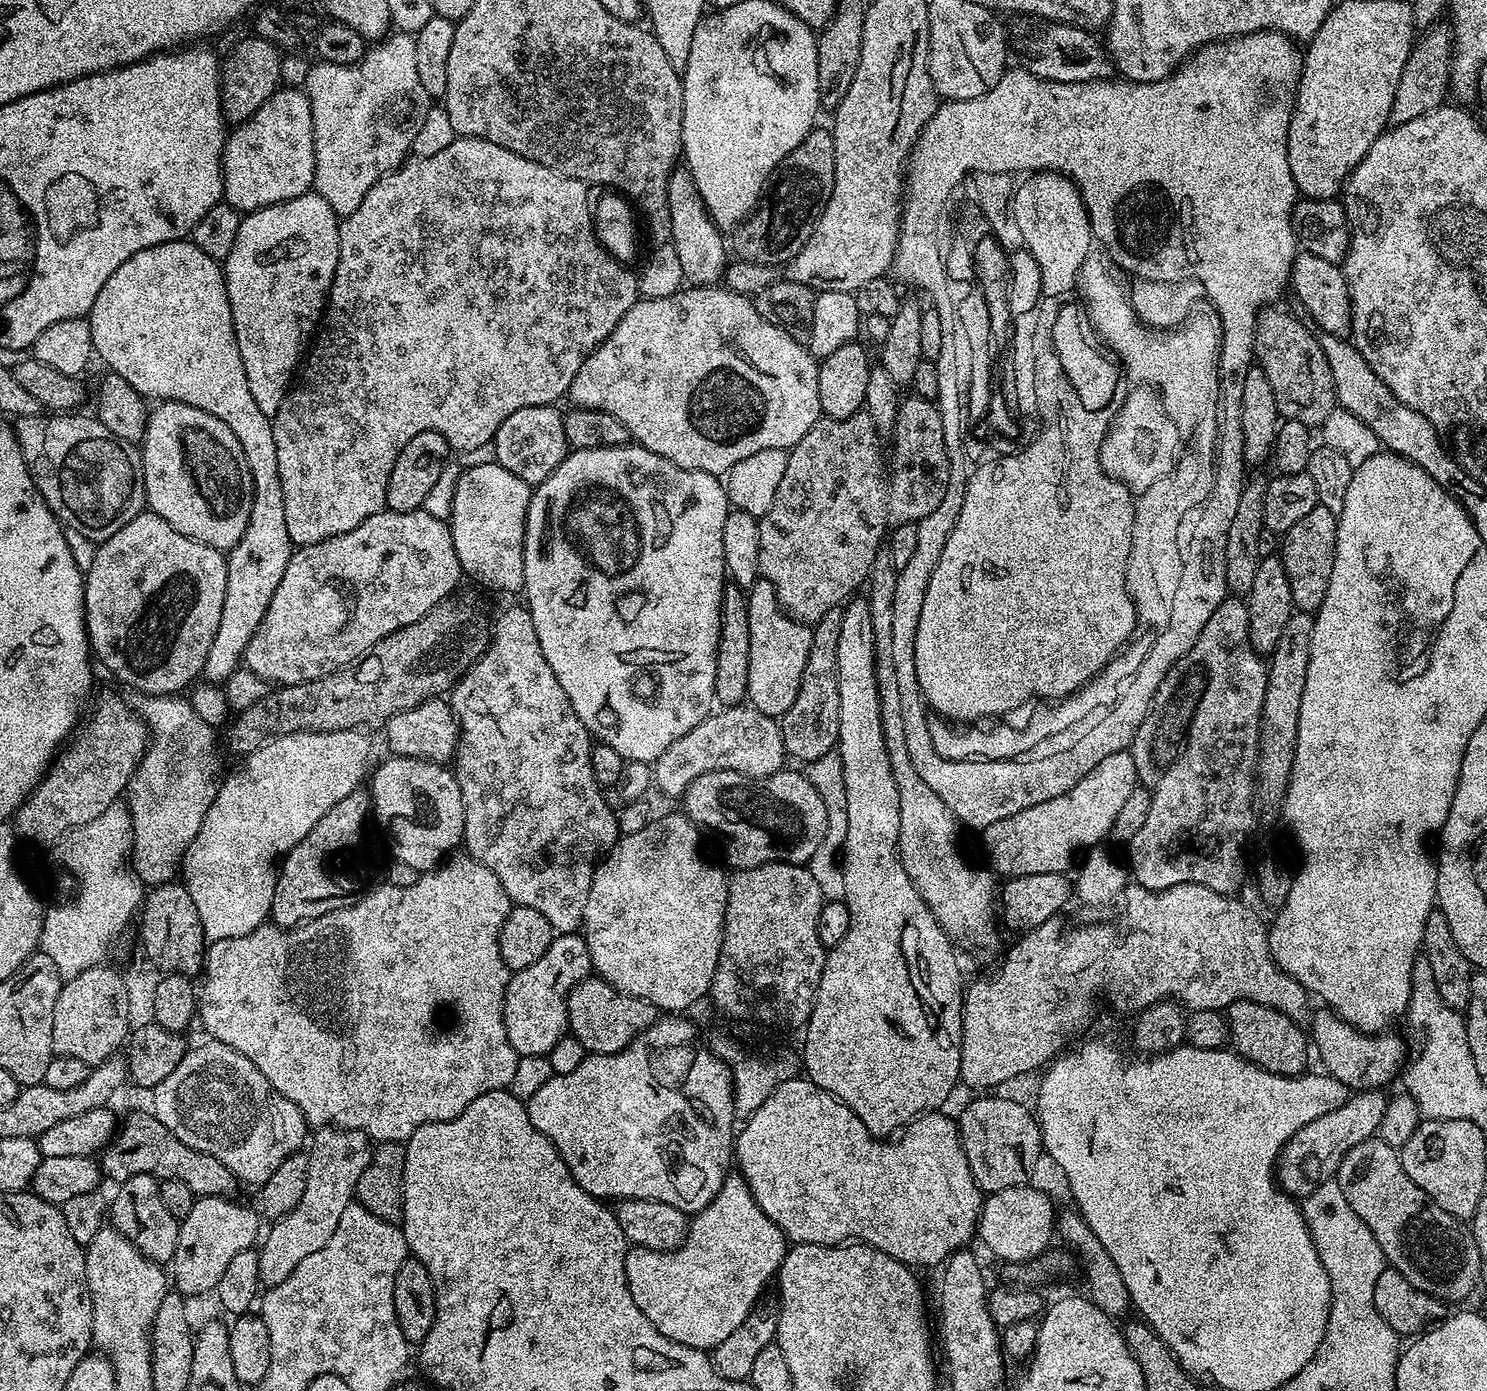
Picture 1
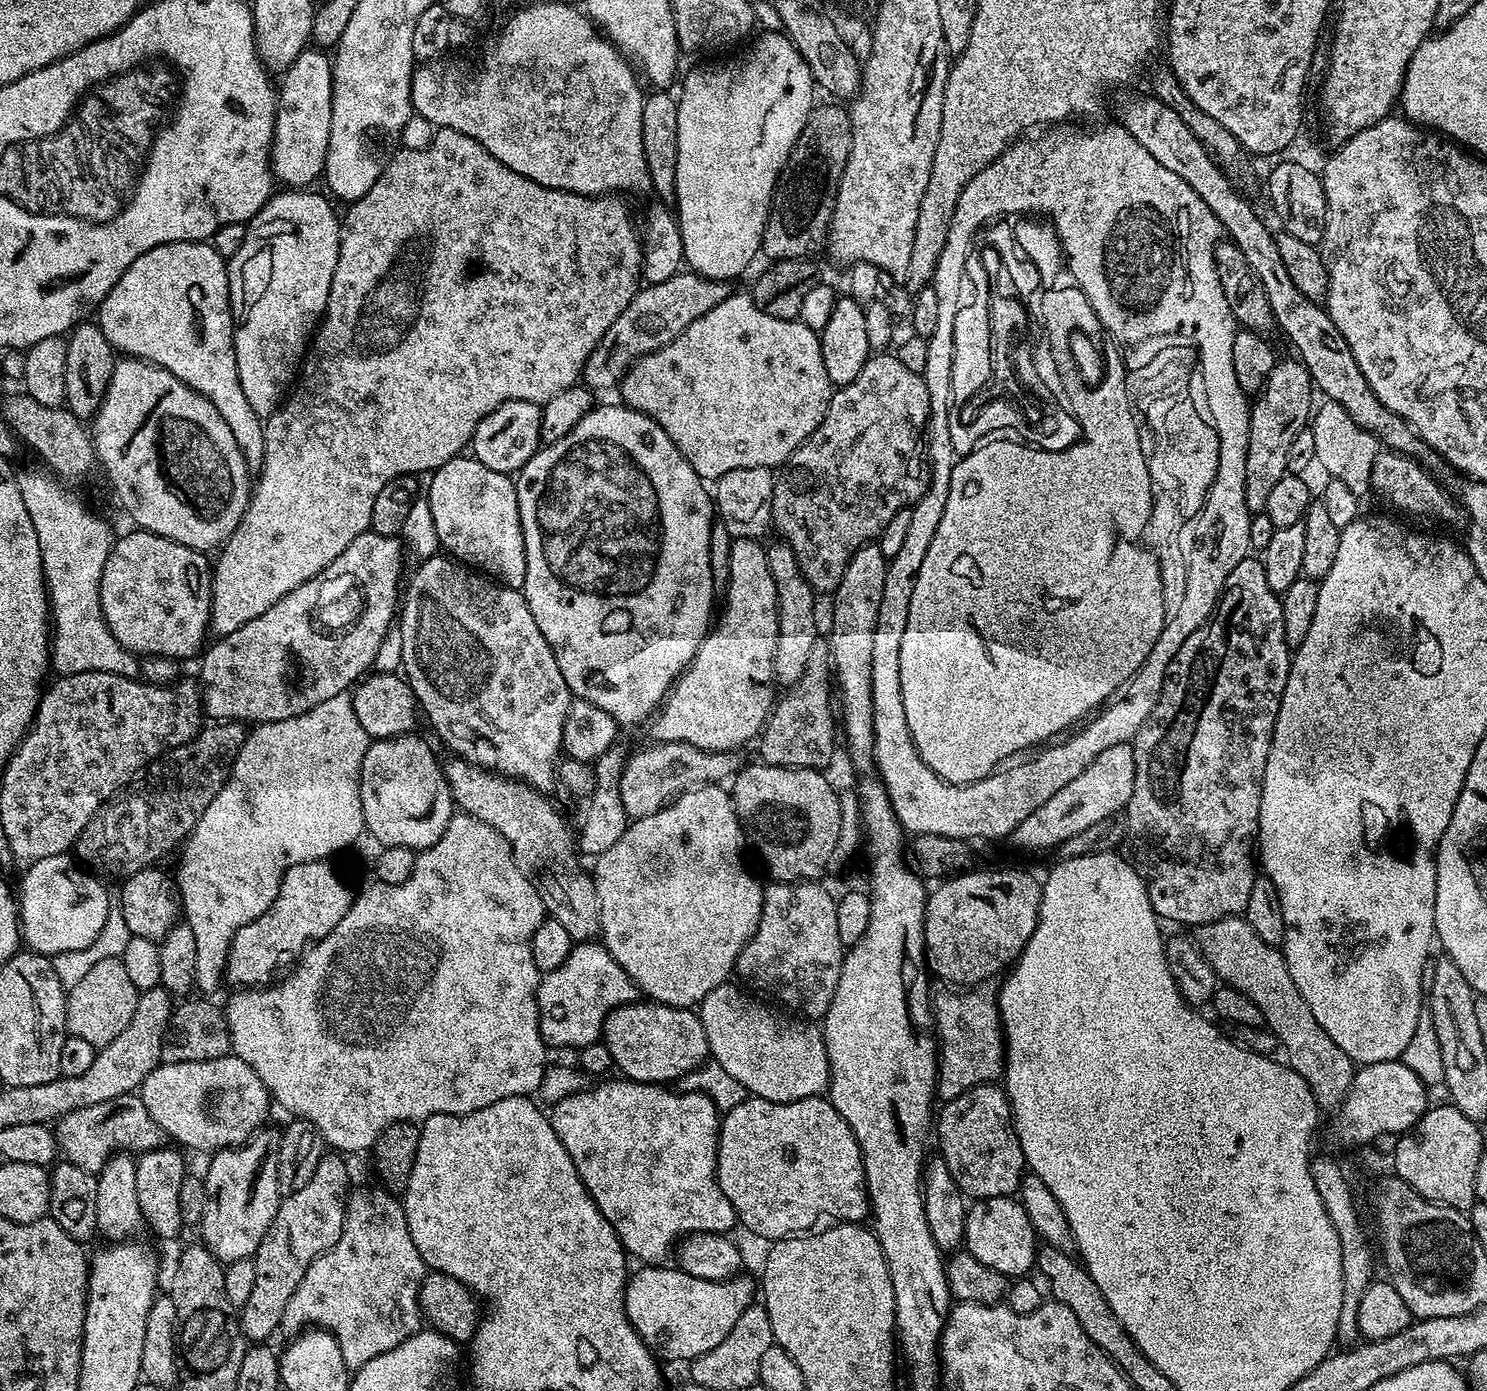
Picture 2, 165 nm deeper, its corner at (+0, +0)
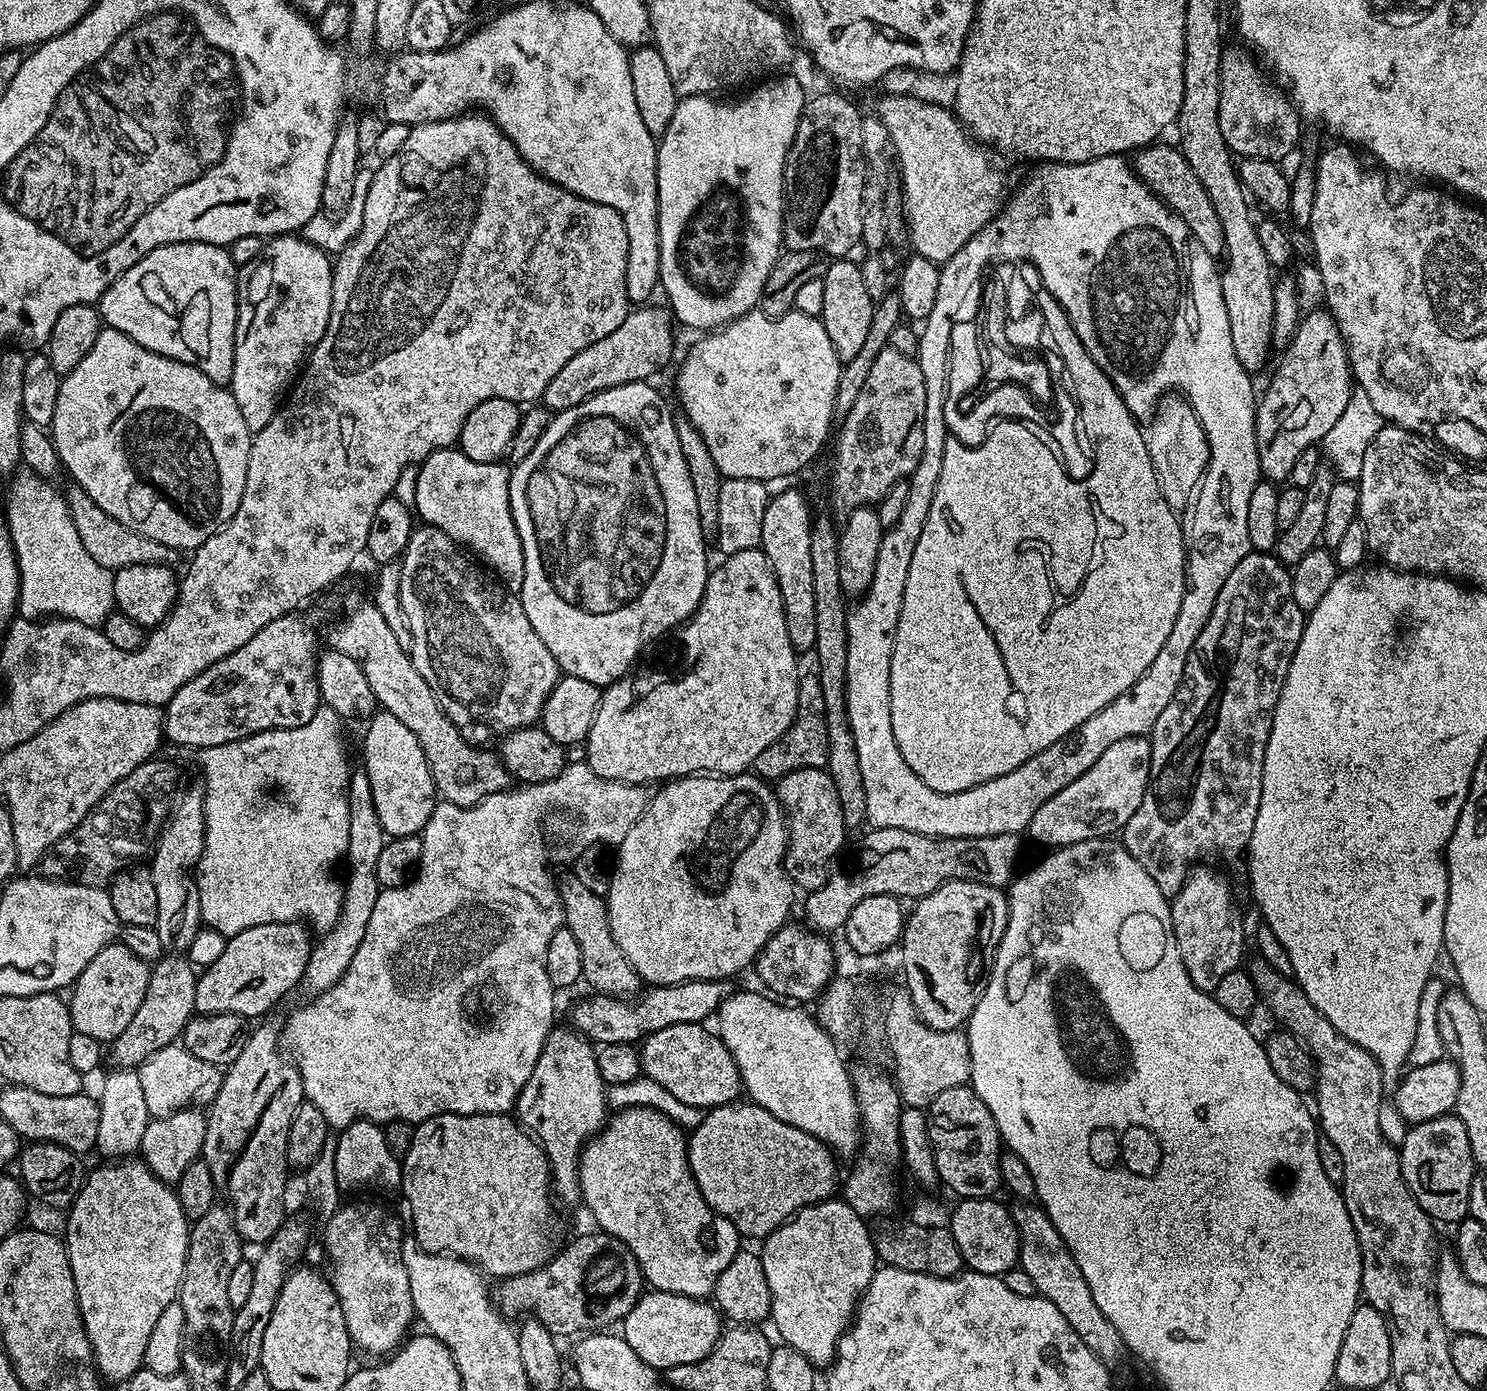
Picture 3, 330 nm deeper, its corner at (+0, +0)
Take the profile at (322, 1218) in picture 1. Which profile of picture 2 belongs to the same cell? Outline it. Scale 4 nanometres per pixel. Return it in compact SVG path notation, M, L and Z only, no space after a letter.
M340 1154L324 1155L318 1162L318 1170L314 1170L310 1182L306 1182L306 1186L302 1186L302 1190L289 1192L281 1199L278 1210L274 1214L254 1257L256 1261L254 1291L250 1294L244 1307L238 1312L240 1328L249 1341L264 1342L269 1339L267 1336L278 1332L282 1322L282 1314L286 1310L286 1302L290 1302L290 1294L294 1294L294 1290L298 1290L298 1282L302 1282L306 1270L310 1270L310 1262L317 1260L323 1252L329 1252L338 1242L338 1238L342 1234L350 1191L348 1164L344 1160L347 1159Z

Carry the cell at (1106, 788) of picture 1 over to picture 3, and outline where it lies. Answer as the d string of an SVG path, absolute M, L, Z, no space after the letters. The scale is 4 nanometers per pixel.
M1134 734L1130 738L1116 740L1082 778L1074 778L1066 790L1058 790L1050 802L1046 802L1034 814L1026 832L1049 849L1065 848L1074 842L1086 842L1111 837L1119 833L1134 818L1134 810L1146 794L1150 778L1150 754L1152 742L1147 735Z

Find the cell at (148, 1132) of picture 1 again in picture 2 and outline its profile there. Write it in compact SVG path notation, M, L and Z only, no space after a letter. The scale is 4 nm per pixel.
M138 1094L110 1098L110 1102L82 1106L82 1110L70 1110L70 1114L55 1121L54 1131L63 1159L74 1166L82 1166L82 1170L97 1174L114 1155L149 1152L161 1147L166 1140L162 1126L150 1118Z

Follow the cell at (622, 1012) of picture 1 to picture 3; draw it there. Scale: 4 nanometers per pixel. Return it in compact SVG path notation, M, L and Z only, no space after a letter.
M679 1024L644 1037L638 1048L643 1075L670 1090L670 1094L686 1102L686 1106L711 1110L739 1101L742 1096L740 1071L730 1050L726 1050L719 1035L711 1030L704 1024Z

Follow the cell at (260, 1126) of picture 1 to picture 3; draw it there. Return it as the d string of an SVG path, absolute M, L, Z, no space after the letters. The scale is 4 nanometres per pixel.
M179 1043L166 1046L146 1062L142 1062L138 1069L142 1082L142 1095L146 1098L146 1110L149 1117L169 1116L179 1108L211 1105L212 1099L220 1090L222 1072L217 1065L202 1062L202 1058L194 1058Z

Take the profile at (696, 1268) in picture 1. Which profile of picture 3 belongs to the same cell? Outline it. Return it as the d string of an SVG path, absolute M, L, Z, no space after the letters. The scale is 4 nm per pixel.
M648 1290L641 1295L634 1310L624 1317L622 1335L642 1362L657 1370L667 1370L706 1358L722 1335L720 1320L722 1316L715 1303L707 1299L695 1300L682 1294Z

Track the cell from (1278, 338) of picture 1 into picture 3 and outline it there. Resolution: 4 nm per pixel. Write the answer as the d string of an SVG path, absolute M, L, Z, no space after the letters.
M1153 142L1137 151L1134 156L1134 167L1137 176L1144 181L1144 185L1156 193L1173 212L1186 222L1190 234L1202 242L1202 250L1214 258L1224 256L1224 234L1222 222L1214 210L1214 205L1203 188L1202 182L1198 182L1198 174L1190 170L1190 164L1186 162L1183 152L1175 145L1165 142Z

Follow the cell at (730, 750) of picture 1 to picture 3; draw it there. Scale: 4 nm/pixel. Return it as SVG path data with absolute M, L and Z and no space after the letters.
M580 762L580 764L569 763L562 770L562 774L558 774L558 778L550 778L550 782L509 786L503 792L495 792L494 794L485 796L483 800L479 800L478 803L469 808L463 808L457 804L449 804L447 802L437 803L436 809L430 814L430 822L426 822L422 833L422 854L420 855L418 871L415 873L414 878L402 885L401 888L386 888L378 894L378 902L374 902L374 910L370 914L370 922L366 926L366 934L362 938L362 946L358 946L358 954L354 954L354 962L350 962L346 974L342 974L342 978L334 986L330 986L330 990L326 990L320 993L319 996L309 999L307 1001L309 1004L305 1008L294 1009L289 1014L284 1028L282 1024L282 1044L302 1078L304 1099L307 1103L318 1106L318 1110L322 1110L329 1129L343 1130L349 1128L356 1120L373 1120L375 1124L381 1126L393 1124L395 1120L404 1120L407 1124L415 1126L424 1120L434 1118L438 1114L462 1114L463 1116L469 1116L470 1114L498 1114L499 1112L508 1114L515 1109L520 1091L524 1089L526 1082L530 1082L530 1074L534 1074L534 1066L538 1062L538 1054L542 1054L542 1046L548 1041L548 1036L553 1030L554 1021L552 1021L552 1015L556 1012L556 996L558 996L557 989L553 988L550 982L550 974L546 974L546 946L550 946L550 938L554 938L556 931L564 927L564 907L560 901L559 887L555 883L551 884L550 881L544 880L544 867L551 860L567 860L567 862L572 862L576 857L587 851L588 848L596 848L597 846L601 846L600 844L619 846L622 838L626 838L626 834L630 834L631 828L634 827L634 822L638 822L638 818L642 818L646 806L652 801L652 797L653 793L645 785L623 784L617 780L607 780L598 774L594 774L594 770L590 770L587 763Z

